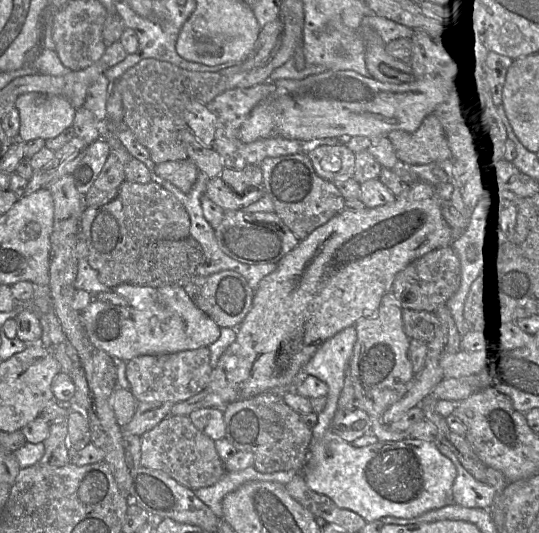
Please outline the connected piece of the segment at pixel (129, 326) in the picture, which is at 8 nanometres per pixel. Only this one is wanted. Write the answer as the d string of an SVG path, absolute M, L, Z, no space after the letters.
M164 286L157 288L158 296L154 303L146 307L115 306L95 298L81 312L81 320L90 342L105 351L115 360L125 362L142 355L161 355L208 347L220 336L220 327L201 311L185 292L184 287Z

